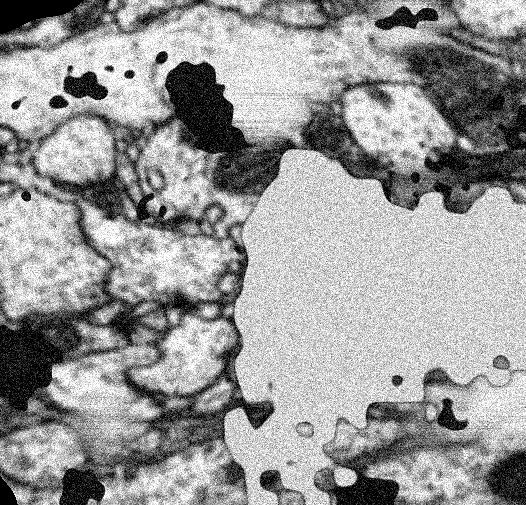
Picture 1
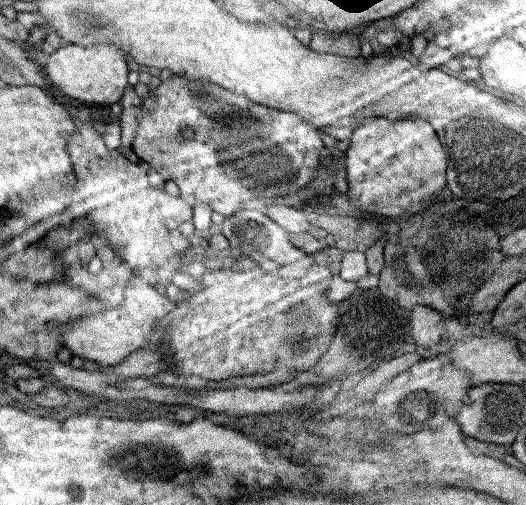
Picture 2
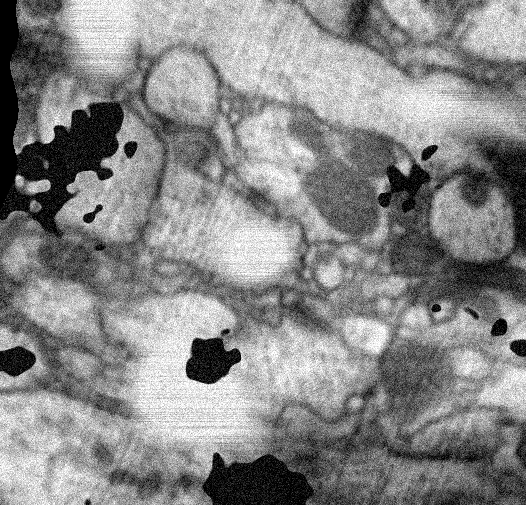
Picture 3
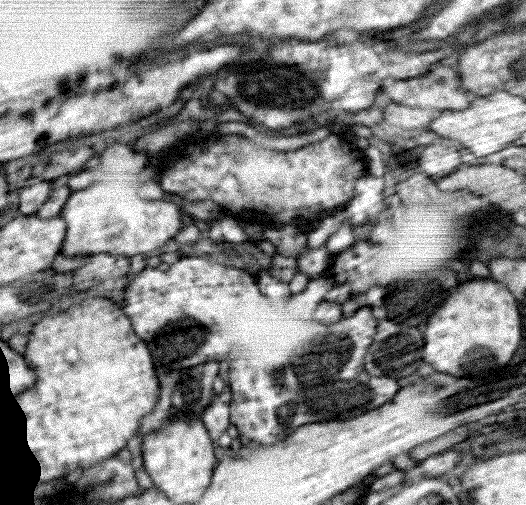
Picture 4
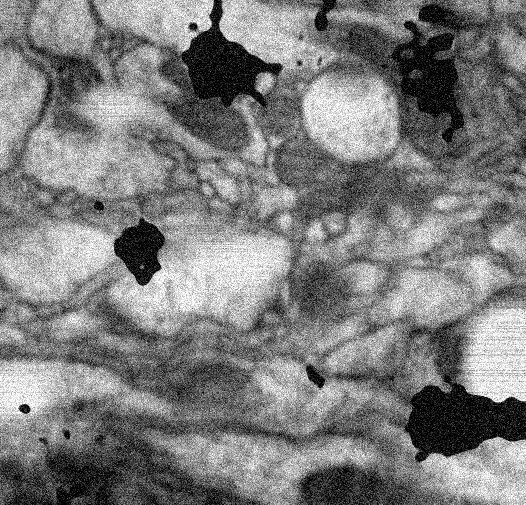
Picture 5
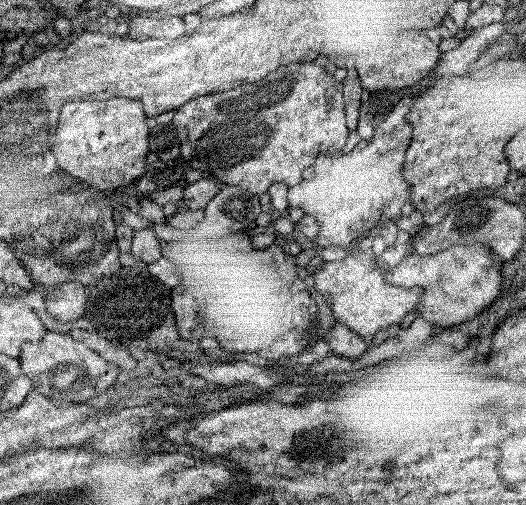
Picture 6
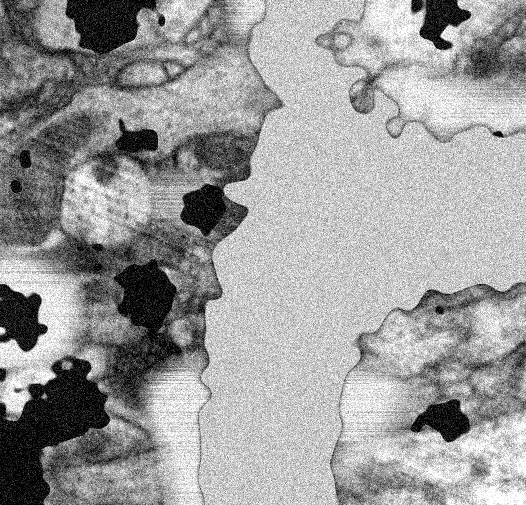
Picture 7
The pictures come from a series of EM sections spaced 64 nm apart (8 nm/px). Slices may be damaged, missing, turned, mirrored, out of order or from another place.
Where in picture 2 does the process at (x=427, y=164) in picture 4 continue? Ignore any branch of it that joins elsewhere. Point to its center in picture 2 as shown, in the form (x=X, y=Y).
(x=427, y=327)

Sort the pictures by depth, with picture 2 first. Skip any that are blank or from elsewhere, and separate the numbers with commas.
2, 6, 1, 7, 3, 5, 4

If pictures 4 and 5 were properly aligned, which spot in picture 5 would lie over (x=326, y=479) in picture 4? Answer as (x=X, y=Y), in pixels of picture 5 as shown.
(x=205, y=3)

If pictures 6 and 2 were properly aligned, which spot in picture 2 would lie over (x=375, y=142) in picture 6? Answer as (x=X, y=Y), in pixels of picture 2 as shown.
(x=103, y=150)

